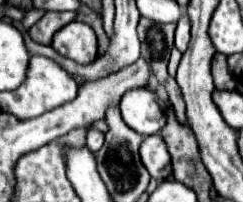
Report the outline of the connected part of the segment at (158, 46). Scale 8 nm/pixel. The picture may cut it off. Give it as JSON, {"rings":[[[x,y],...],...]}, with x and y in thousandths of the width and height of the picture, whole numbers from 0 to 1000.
{"rings":[[[580,89],[564,158],[572,158],[572,198],[580,198],[580,277],[613,307],[613,337],[621,337],[630,376],[646,386],[646,406],[687,446],[712,545],[720,545],[728,584],[745,594],[745,614],[770,614],[745,436],[728,426],[720,386],[704,386],[687,366],[687,307],[695,307],[695,267],[712,248],[720,129],[728,129],[720,109],[663,119],[663,109],[630,109],[613,89]]]}

